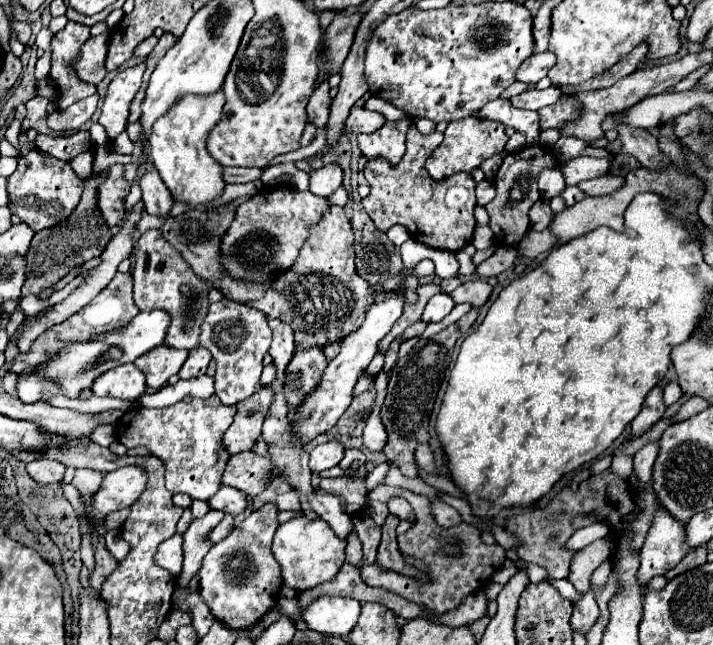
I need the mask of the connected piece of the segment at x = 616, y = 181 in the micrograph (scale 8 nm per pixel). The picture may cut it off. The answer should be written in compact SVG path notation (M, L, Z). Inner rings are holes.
M607 173L599 178L581 181L578 186L587 196L603 196L619 190L624 183L625 178L623 176Z

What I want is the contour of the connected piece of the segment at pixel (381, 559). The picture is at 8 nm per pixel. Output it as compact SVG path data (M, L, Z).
M388 515L384 527L382 527L382 543L378 547L378 563L384 569L392 569L398 571L402 575L420 579L420 581L428 581L428 577L422 577L420 572L414 565L406 563L404 555L398 551L398 535L396 535L396 527L398 527L398 517L396 515Z

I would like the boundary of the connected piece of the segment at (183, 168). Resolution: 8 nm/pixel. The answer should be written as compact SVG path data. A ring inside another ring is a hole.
M216 91L208 97L188 95L180 99L168 115L160 117L148 137L148 153L152 157L154 167L160 173L160 179L172 193L174 201L188 203L188 205L206 205L216 201L226 187L224 181L224 167L208 155L206 139L208 131L222 119L222 107L224 107L224 93Z

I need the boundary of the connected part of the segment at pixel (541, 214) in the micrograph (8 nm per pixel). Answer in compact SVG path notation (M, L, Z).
M540 199L530 211L530 223L532 223L530 227L534 231L544 231L548 227L550 219L552 219L552 209L548 205L548 199Z

